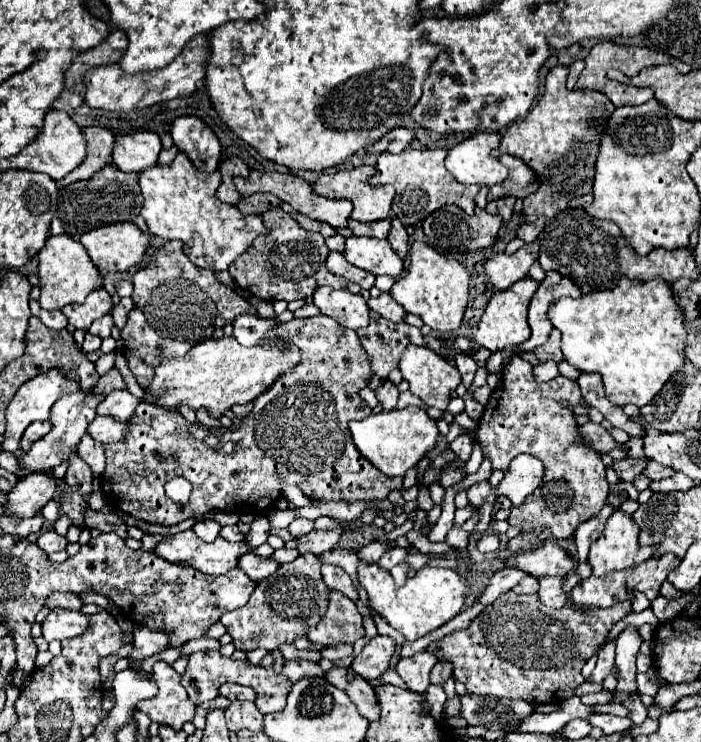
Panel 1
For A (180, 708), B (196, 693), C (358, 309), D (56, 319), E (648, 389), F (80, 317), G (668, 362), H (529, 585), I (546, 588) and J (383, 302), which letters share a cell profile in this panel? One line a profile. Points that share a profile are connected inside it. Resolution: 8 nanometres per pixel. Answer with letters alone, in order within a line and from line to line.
A
B
C
D
E G
F
H
I
J

